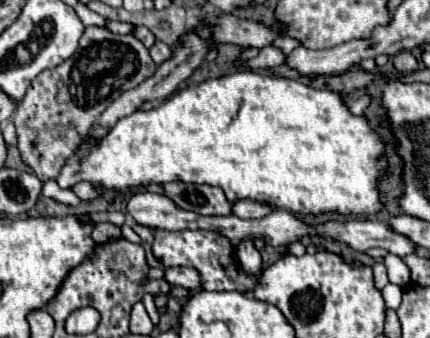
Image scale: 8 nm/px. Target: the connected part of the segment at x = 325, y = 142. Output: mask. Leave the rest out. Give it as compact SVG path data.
M238 70L234 74L216 78L216 80L206 80L198 86L186 86L176 90L168 100L164 100L158 108L150 110L150 112L134 112L132 116L120 118L116 122L116 126L108 132L106 138L102 138L100 144L94 142L84 142L80 144L78 152L64 164L64 168L60 170L60 176L56 178L60 188L72 188L76 182L88 180L94 186L102 186L102 188L114 188L120 192L126 192L130 188L136 186L144 186L144 184L166 184L172 180L182 180L182 182L196 182L196 184L210 184L210 186L218 186L226 198L230 202L234 200L256 200L256 202L264 202L272 208L286 208L294 214L326 214L326 212L338 212L344 216L370 216L382 210L382 202L380 202L380 190L378 190L378 182L386 176L388 172L388 162L386 162L386 144L380 138L380 134L376 134L368 120L364 116L354 116L348 108L348 104L344 102L342 94L336 94L332 90L318 90L312 86L306 86L298 80L290 80L290 78L276 78L276 76L264 76L252 70Z

